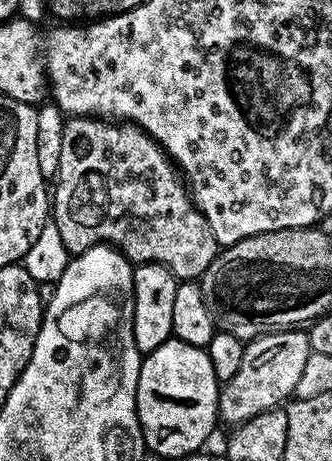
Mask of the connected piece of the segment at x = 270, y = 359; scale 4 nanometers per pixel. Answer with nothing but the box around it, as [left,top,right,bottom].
[219,330,312,426]

